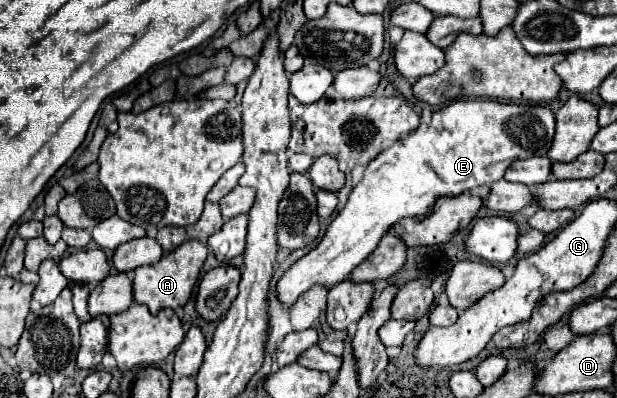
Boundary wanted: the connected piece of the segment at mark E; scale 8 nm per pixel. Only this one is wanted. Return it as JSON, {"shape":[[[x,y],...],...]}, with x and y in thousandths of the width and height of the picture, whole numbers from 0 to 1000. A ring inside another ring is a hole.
{"shape":[[[737,251],[728,266],[705,276],[699,291],[699,307],[679,312],[679,322],[673,327],[673,342],[660,342],[640,357],[630,377],[618,382],[608,402],[601,402],[601,412],[588,432],[588,447],[569,477],[559,523],[533,563],[520,613],[488,653],[481,653],[452,704],[449,729],[452,729],[455,759],[478,764],[478,754],[511,714],[536,724],[562,704],[569,678],[598,648],[598,638],[611,623],[618,593],[647,548],[689,543],[705,518],[705,503],[715,492],[741,492],[770,467],[786,467],[786,462],[796,467],[799,457],[815,447],[822,417],[831,402],[887,392],[896,342],[900,342],[900,296],[887,266],[857,266],[857,261],[838,266],[838,261],[815,261],[802,251]],[[825,322],[841,322],[841,352],[825,337]]]}

